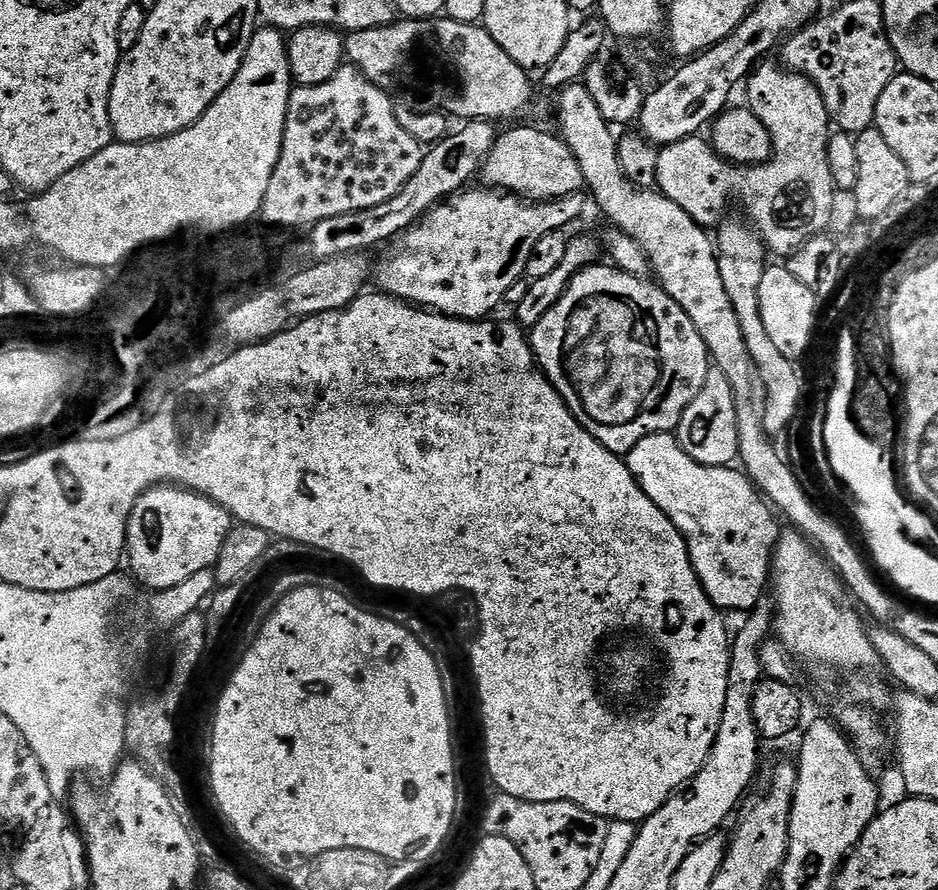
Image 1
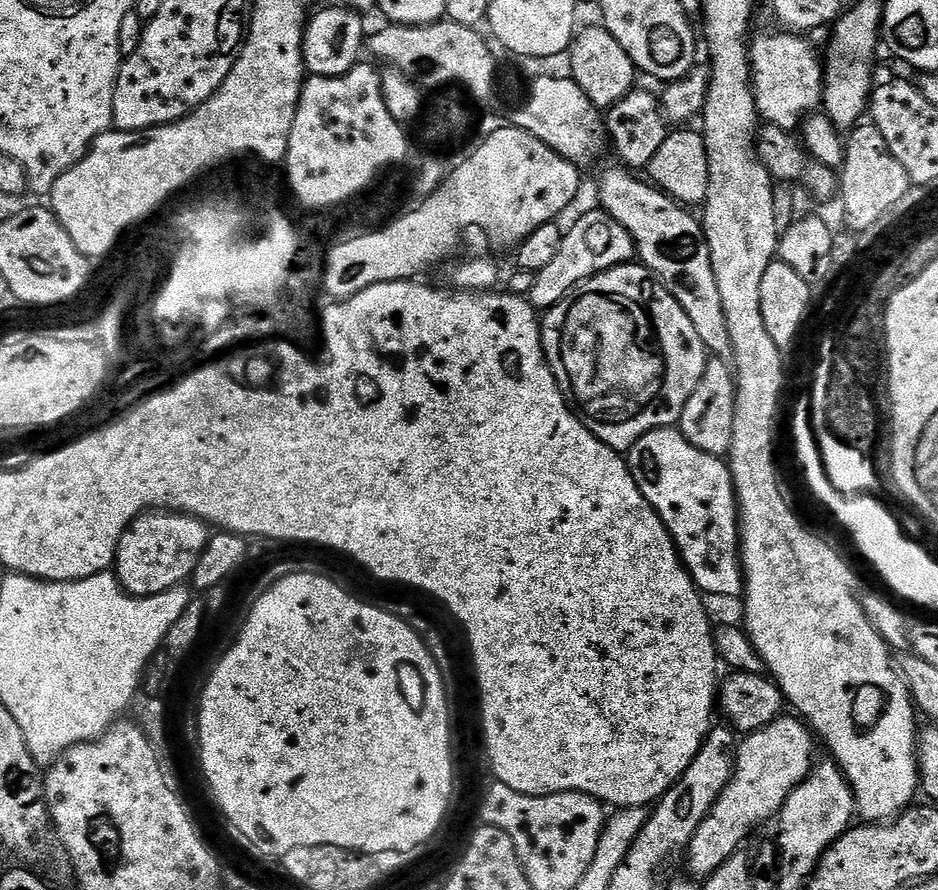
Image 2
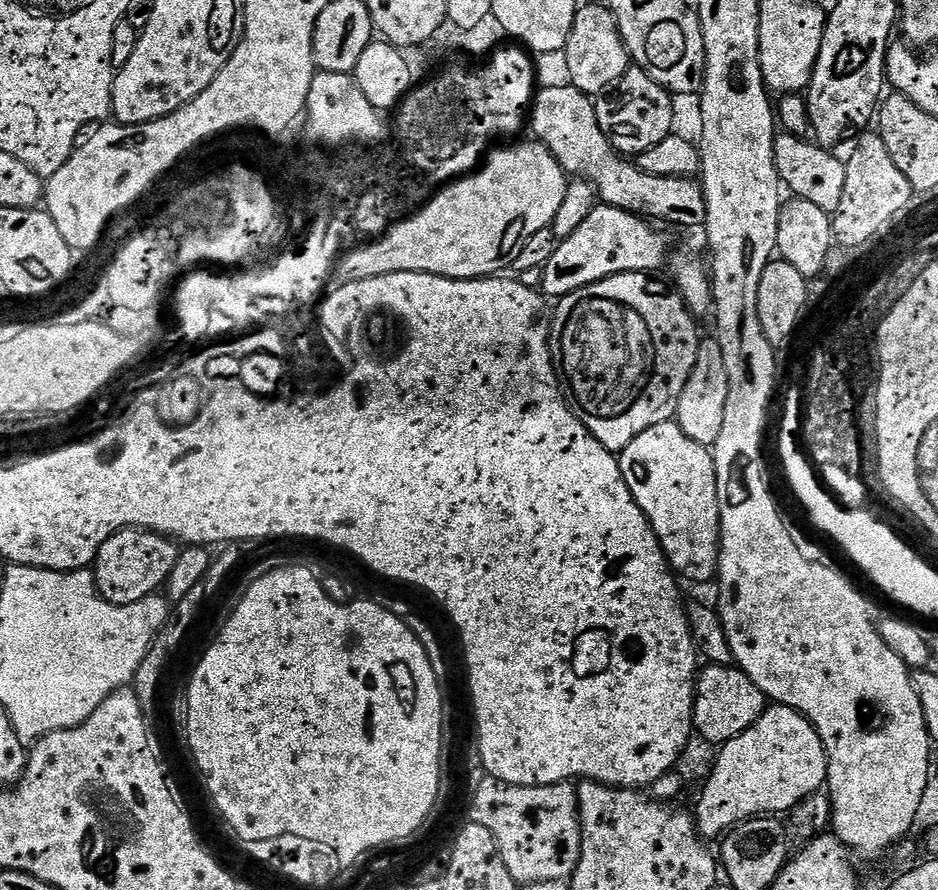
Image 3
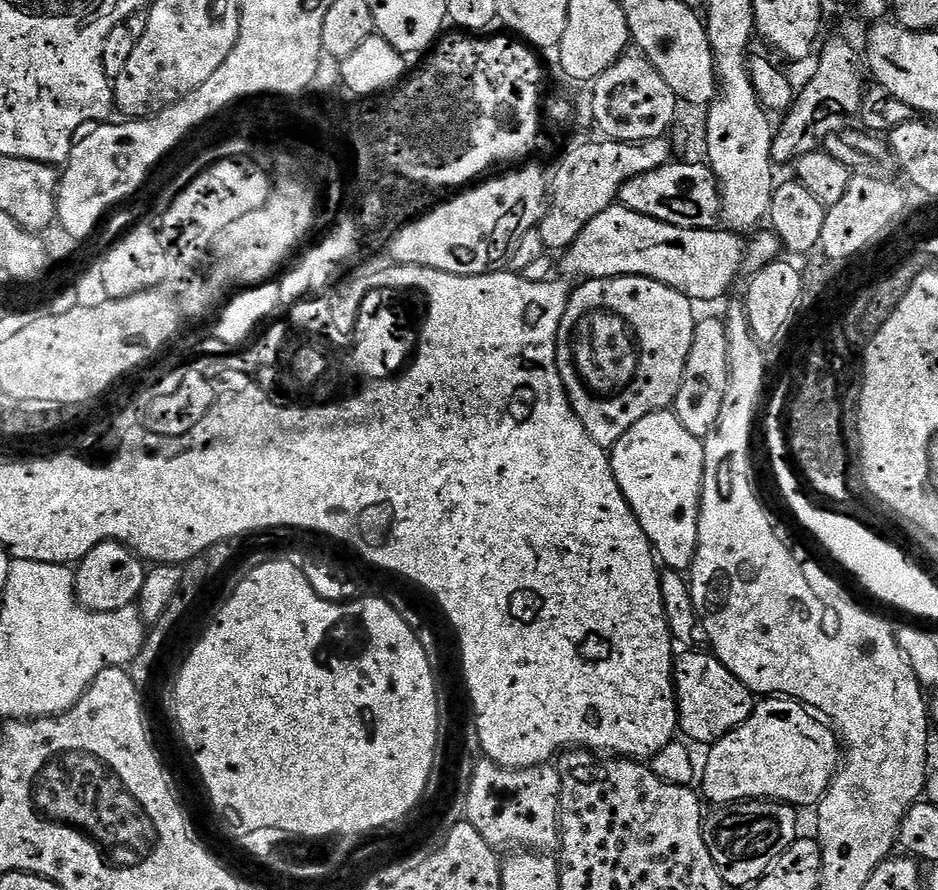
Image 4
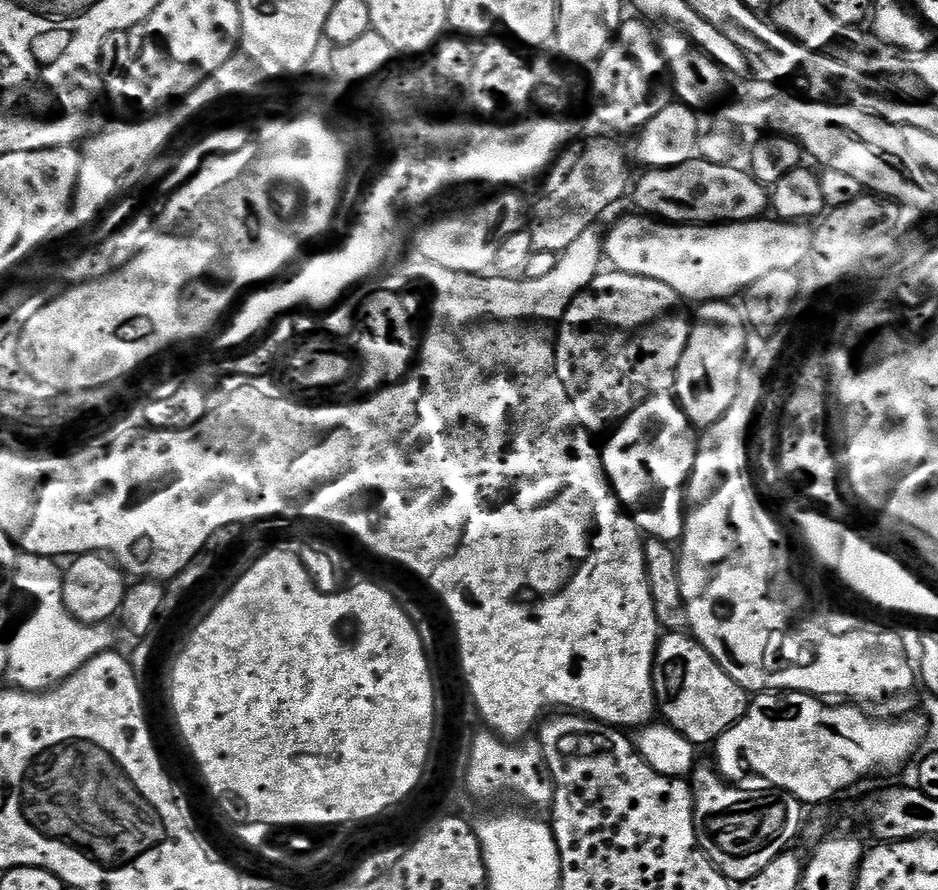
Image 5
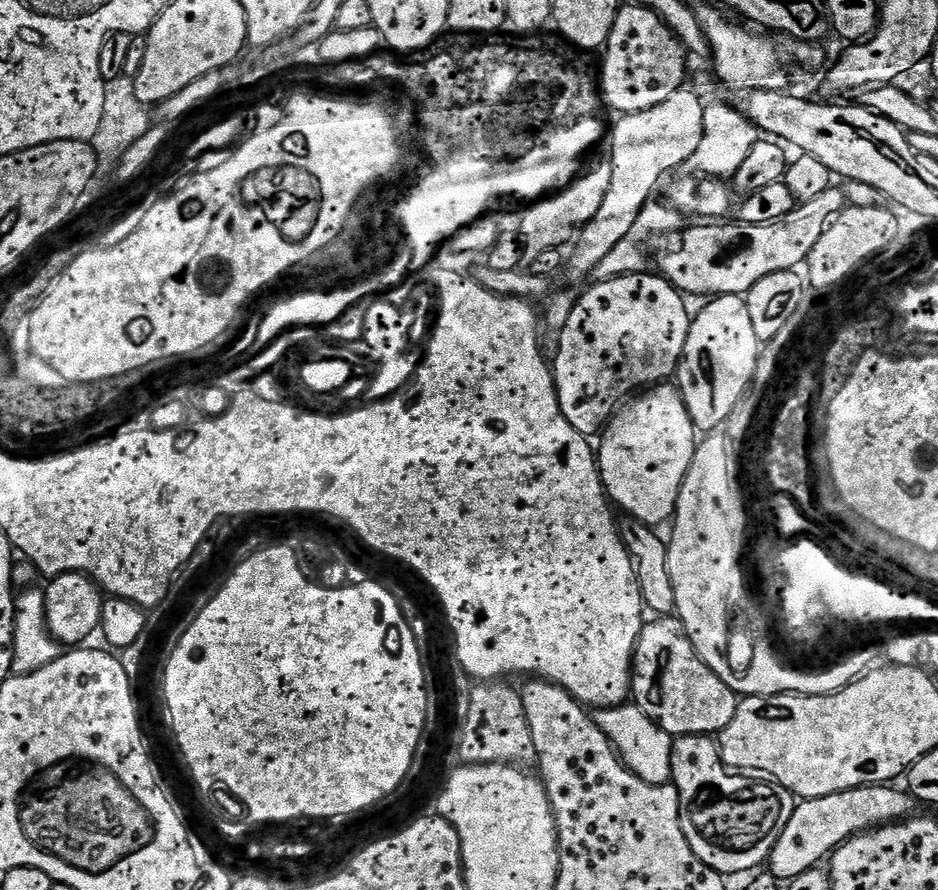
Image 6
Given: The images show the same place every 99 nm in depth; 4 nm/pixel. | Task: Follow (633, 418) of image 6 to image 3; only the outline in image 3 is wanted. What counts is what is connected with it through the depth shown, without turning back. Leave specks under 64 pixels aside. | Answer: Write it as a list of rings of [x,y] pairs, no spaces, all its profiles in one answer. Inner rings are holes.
[[[667,420],[658,426],[650,426],[650,430],[642,430],[642,434],[638,434],[638,438],[634,438],[634,442],[630,442],[630,446],[619,453],[618,459],[626,486],[630,486],[634,502],[638,502],[642,514],[646,514],[668,559],[669,569],[677,577],[685,576],[700,584],[707,580],[715,581],[720,570],[720,502],[711,451],[705,445],[694,442],[694,438],[687,436],[679,424]]]

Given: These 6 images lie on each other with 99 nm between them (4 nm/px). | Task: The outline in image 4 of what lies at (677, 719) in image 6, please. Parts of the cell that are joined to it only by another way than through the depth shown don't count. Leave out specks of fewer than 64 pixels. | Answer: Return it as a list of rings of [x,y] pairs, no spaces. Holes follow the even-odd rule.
[[[688,650],[684,657],[674,664],[674,679],[676,682],[676,705],[680,715],[679,731],[689,736],[687,739],[693,745],[716,744],[730,730],[745,724],[758,703],[757,697],[745,684],[738,682],[726,666],[714,654],[704,650]]]

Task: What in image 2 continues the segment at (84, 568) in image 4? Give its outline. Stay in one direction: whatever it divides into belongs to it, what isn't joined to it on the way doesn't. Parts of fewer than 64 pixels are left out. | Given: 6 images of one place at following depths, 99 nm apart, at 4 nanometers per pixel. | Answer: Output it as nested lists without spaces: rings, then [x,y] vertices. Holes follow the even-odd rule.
[[[167,510],[145,511],[128,525],[128,529],[124,531],[118,542],[114,565],[116,579],[131,596],[153,596],[162,590],[183,585],[191,577],[194,566],[198,564],[198,558],[202,558],[202,550],[206,550],[209,535],[209,525],[196,516]]]

